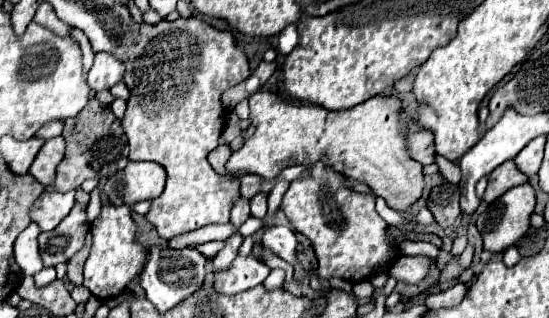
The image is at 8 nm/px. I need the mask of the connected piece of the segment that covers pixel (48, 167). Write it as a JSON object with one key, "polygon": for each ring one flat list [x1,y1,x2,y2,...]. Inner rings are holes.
{"polygon":[[63,136,51,138,51,140,47,140,43,144,43,148,37,154,35,162,31,164,29,172,33,174,33,178,37,182,41,182,45,188,49,188,49,186,53,186,55,168,63,160,63,156,65,156,65,140,63,140]]}

